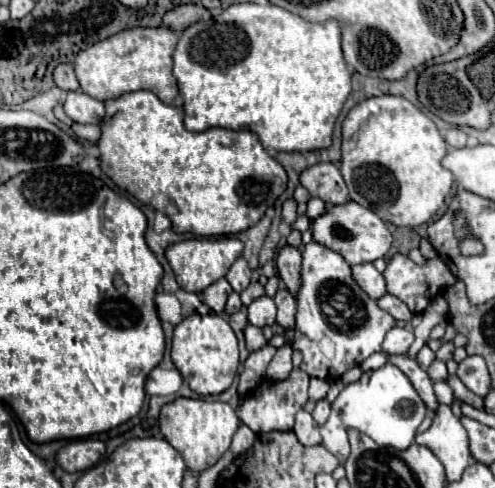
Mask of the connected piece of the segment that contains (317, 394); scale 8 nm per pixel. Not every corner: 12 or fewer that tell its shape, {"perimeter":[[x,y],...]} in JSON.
{"perimeter":[[311,378],[309,400],[319,402],[327,396],[329,382]]}

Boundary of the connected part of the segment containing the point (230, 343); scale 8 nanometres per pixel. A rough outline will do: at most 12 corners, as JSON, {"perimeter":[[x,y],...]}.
{"perimeter":[[215,312],[175,326],[171,358],[193,392],[221,394],[239,368]]}

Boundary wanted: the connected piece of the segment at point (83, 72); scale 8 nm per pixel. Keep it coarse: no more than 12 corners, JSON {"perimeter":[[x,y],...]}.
{"perimeter":[[129,28],[75,60],[97,100],[151,90],[179,96],[177,32]]}

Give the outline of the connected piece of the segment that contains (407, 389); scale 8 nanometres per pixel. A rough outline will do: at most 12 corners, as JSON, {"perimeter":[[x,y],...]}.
{"perimeter":[[391,362],[345,386],[321,426],[343,464],[347,428],[405,450],[427,414]]}

